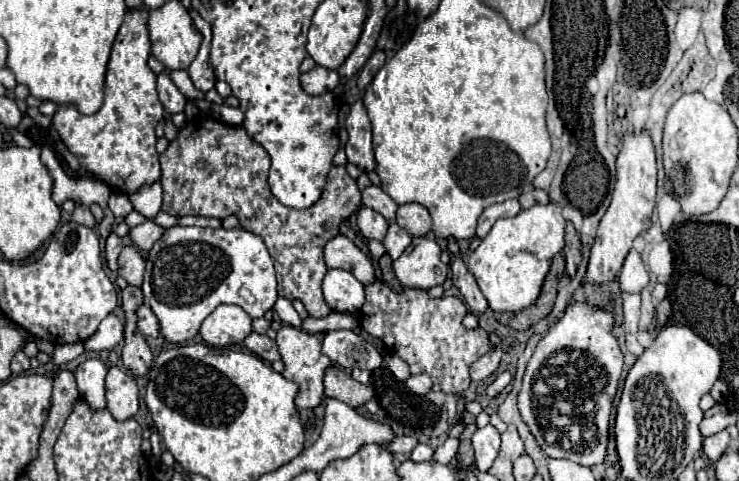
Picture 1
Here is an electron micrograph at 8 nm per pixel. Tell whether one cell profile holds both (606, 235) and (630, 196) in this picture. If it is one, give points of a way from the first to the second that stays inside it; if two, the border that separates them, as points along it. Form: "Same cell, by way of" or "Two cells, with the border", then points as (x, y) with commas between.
Same cell, by way of (623, 220)

